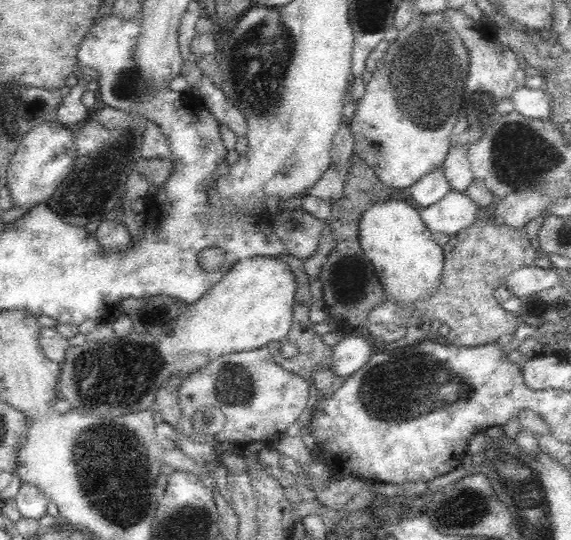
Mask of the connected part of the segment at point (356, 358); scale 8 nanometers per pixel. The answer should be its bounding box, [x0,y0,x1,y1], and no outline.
[330,334,374,378]

